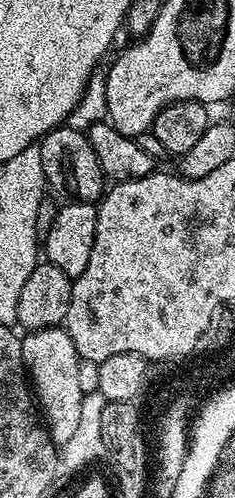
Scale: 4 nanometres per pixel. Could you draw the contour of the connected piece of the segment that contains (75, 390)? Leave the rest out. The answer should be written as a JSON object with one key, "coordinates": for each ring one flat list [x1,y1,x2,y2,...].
{"coordinates":[[64,326,48,327,28,332,21,339,21,352,49,434,57,441,70,439,75,429,79,429,79,413,86,397,83,389,79,389,79,365,82,359,75,349,75,341,71,341]]}

